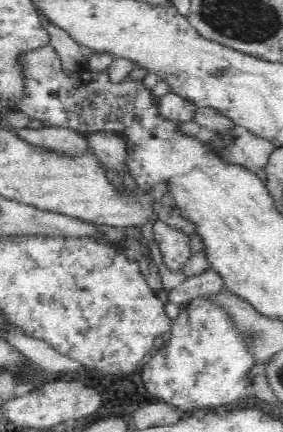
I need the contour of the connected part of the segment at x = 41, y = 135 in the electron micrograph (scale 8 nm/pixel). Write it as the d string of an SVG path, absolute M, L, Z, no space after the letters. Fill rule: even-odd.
M61 127L23 128L16 130L19 136L39 149L51 150L59 156L78 158L88 149L87 140L71 129Z

